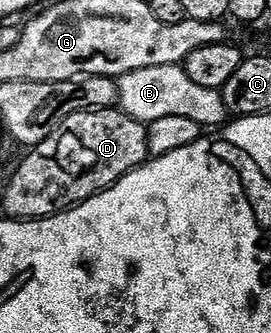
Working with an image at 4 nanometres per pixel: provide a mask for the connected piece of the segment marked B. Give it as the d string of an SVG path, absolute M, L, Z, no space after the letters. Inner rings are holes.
M155 65L151 69L135 69L120 76L117 79L117 102L125 114L146 125L159 121L159 117L191 117L191 121L195 121L203 129L217 129L230 118L221 92L197 85L181 65Z

